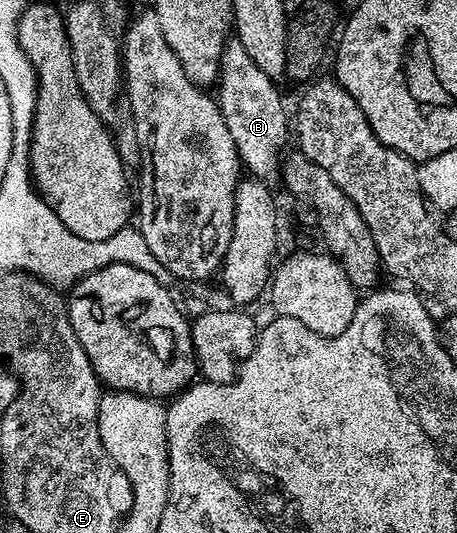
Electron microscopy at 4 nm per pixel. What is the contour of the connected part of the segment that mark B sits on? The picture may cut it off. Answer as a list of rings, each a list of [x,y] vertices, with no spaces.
[[[231,38],[223,45],[223,57],[219,63],[219,79],[217,103],[225,118],[225,126],[229,126],[229,134],[233,134],[235,149],[239,152],[242,165],[252,177],[264,182],[278,181],[281,176],[281,151],[286,149],[287,130],[289,134],[289,112],[283,105],[283,96],[279,93],[276,81],[253,58],[249,58],[249,50],[241,46],[237,38]]]

